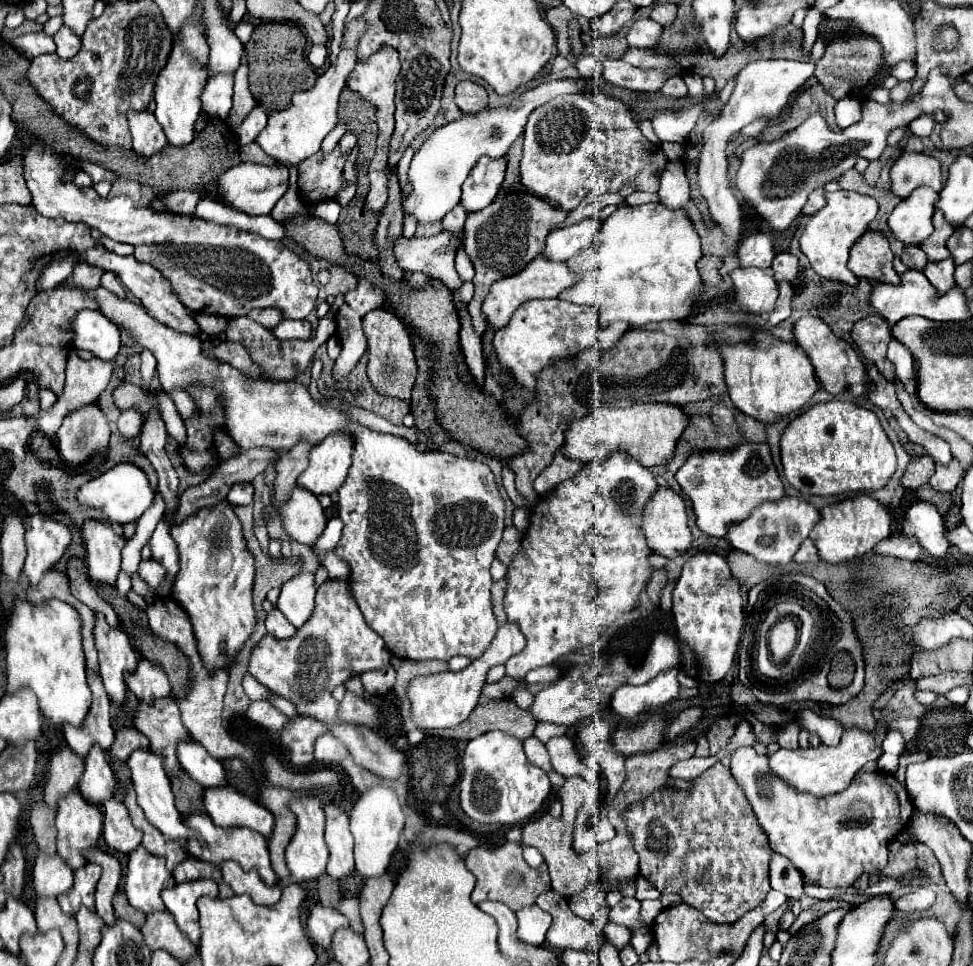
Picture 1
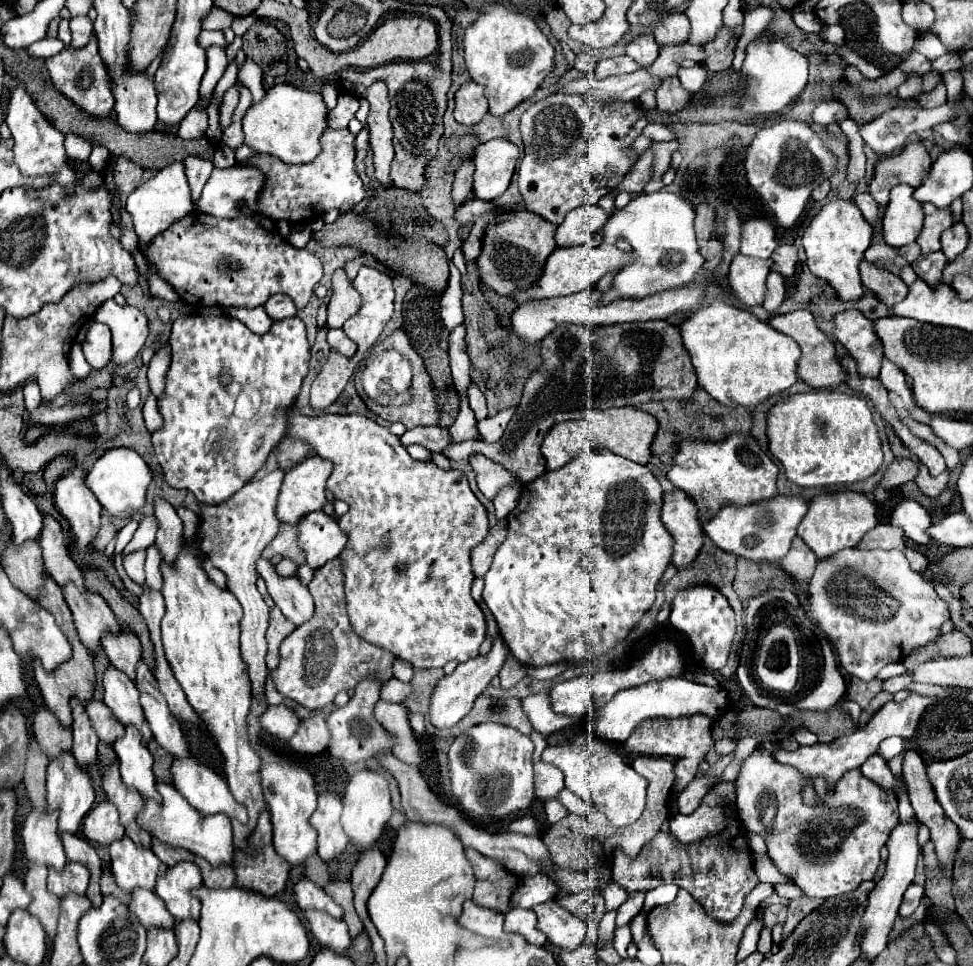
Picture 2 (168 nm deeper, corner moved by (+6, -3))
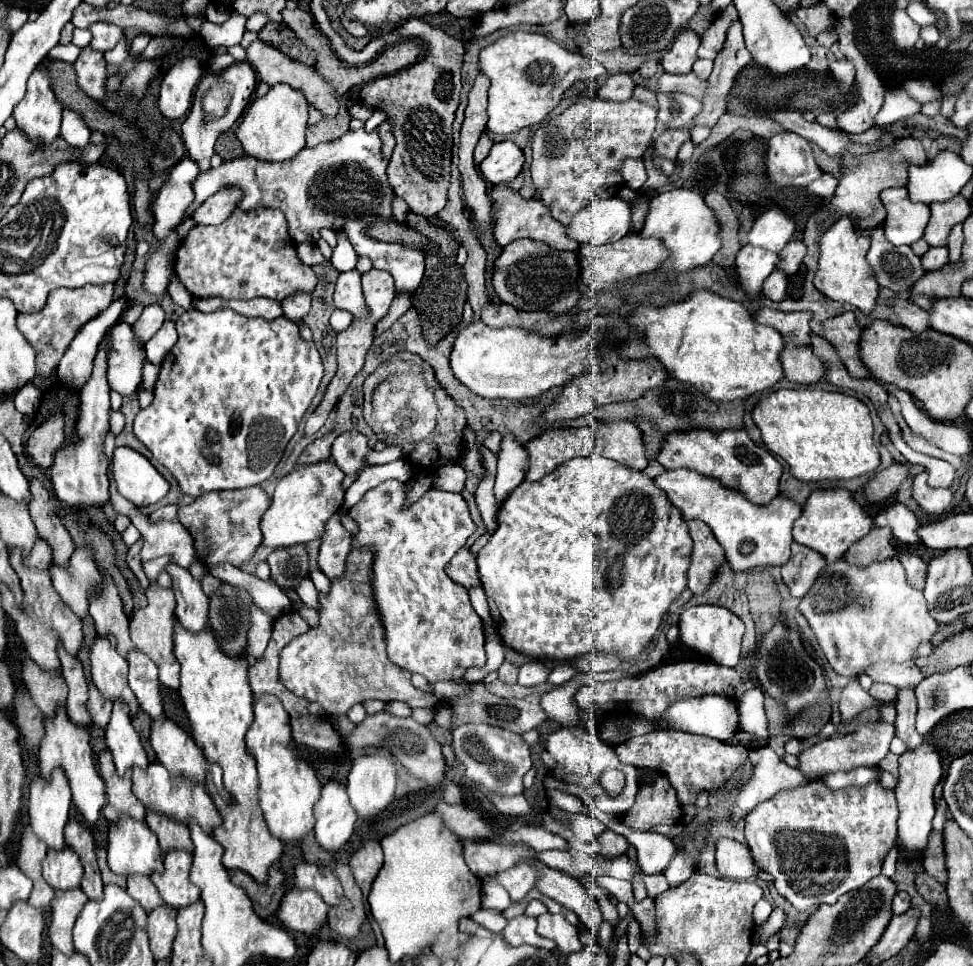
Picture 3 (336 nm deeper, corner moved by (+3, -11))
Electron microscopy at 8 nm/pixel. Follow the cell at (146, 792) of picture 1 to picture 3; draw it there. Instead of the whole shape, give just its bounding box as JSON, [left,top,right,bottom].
[105,703,149,777]

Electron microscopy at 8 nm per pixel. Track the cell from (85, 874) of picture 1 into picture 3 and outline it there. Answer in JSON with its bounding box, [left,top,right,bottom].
[43,847,83,891]

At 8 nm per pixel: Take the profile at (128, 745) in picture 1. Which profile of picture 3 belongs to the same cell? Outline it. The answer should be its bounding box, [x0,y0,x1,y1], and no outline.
[87,685,113,729]

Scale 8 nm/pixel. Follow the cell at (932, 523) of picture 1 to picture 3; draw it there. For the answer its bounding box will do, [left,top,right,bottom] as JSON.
[875,503,921,545]

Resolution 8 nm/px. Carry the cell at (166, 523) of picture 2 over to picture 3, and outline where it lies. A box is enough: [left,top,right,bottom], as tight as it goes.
[165,559,209,633]

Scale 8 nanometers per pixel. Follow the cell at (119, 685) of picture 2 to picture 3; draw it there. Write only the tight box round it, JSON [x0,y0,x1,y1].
[91,637,139,715]

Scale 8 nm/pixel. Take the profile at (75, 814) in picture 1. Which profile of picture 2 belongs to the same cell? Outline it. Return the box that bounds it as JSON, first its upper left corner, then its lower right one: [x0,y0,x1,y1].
[46,751,94,833]

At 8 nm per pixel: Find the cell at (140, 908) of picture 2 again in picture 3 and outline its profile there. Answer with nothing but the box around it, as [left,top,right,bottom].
[127,877,163,913]

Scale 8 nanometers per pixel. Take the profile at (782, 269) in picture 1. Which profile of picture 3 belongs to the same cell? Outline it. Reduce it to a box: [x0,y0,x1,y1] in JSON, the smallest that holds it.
[777,241,805,275]

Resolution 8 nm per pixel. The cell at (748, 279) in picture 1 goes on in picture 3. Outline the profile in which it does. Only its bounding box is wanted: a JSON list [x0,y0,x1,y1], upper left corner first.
[735,245,777,297]

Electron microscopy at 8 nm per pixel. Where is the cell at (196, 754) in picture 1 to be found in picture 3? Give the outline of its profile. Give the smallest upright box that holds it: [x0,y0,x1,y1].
[129,649,163,719]

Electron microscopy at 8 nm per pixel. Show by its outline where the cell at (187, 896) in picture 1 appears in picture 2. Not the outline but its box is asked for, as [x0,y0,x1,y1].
[154,861,202,921]

